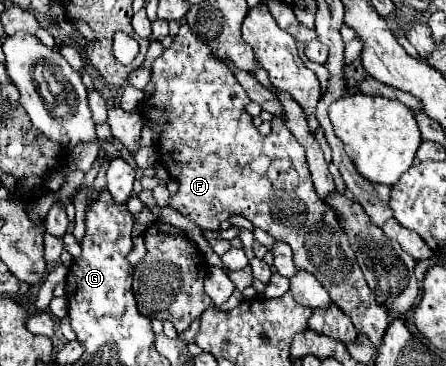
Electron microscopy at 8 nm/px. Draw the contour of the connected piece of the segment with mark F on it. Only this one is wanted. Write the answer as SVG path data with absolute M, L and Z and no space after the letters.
M181 25L173 45L165 49L159 59L155 59L151 81L155 83L155 93L147 95L141 111L147 119L163 125L159 135L161 163L179 183L179 191L171 195L171 207L197 223L201 229L209 231L219 231L219 225L227 221L229 215L241 215L277 241L287 243L295 253L295 265L315 275L331 295L331 301L353 321L355 329L365 333L373 341L375 349L379 349L383 333L389 325L389 315L381 305L377 305L375 295L371 295L335 211L315 195L305 151L285 127L283 119L275 121L275 135L263 137L251 123L251 115L245 113L245 105L251 99L247 99L247 93L235 75L211 55L211 49L205 43L199 43L187 25Z

